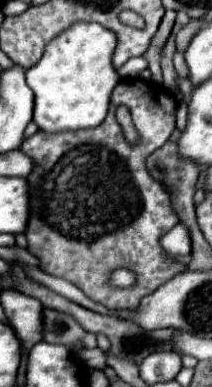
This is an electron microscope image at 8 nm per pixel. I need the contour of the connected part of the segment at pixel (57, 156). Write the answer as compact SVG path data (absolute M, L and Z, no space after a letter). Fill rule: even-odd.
M135 78L135 80L121 80L121 82L115 86L113 94L111 94L111 104L109 104L107 118L105 118L105 122L99 124L97 128L77 130L77 132L69 132L69 134L43 134L43 132L39 130L37 134L33 134L31 138L27 138L27 140L21 144L21 152L35 160L35 168L33 168L31 174L27 176L27 182L29 182L29 222L27 222L27 230L25 230L27 250L29 250L33 256L39 258L39 262L41 262L39 268L41 268L43 272L53 274L53 276L59 276L59 278L75 284L75 286L81 288L91 300L95 300L95 302L99 302L99 304L103 304L103 306L107 306L107 308L111 308L111 310L119 310L119 308L127 308L127 306L139 306L139 302L141 302L143 296L151 294L151 292L157 290L163 282L171 280L179 270L185 270L183 264L177 264L177 262L171 262L171 260L165 260L165 258L163 258L163 248L161 248L161 244L159 244L159 238L161 238L165 232L169 232L179 220L175 218L175 212L171 210L171 204L169 204L169 198L167 198L167 190L163 190L163 186L159 186L159 182L155 182L155 180L151 178L151 174L147 172L147 166L145 166L145 158L147 158L153 150L161 148L161 146L167 142L167 138L171 136L171 132L173 132L173 128L175 128L175 106L177 106L177 104L175 104L175 98L173 98L163 86L159 86L159 84L151 82L151 80L139 80L139 78ZM119 104L129 106L129 110L131 110L131 114L133 114L133 124L135 124L135 128L137 128L137 132L139 132L139 140L137 140L135 144L125 142L125 136L123 136L123 132L121 132L121 126L119 126L117 120L115 120L115 108L117 108ZM119 266L133 270L133 272L137 274L137 278L139 278L139 284L133 286L131 290L113 290L113 288L107 284L107 278L109 278L111 270L115 270L115 268L119 268Z

